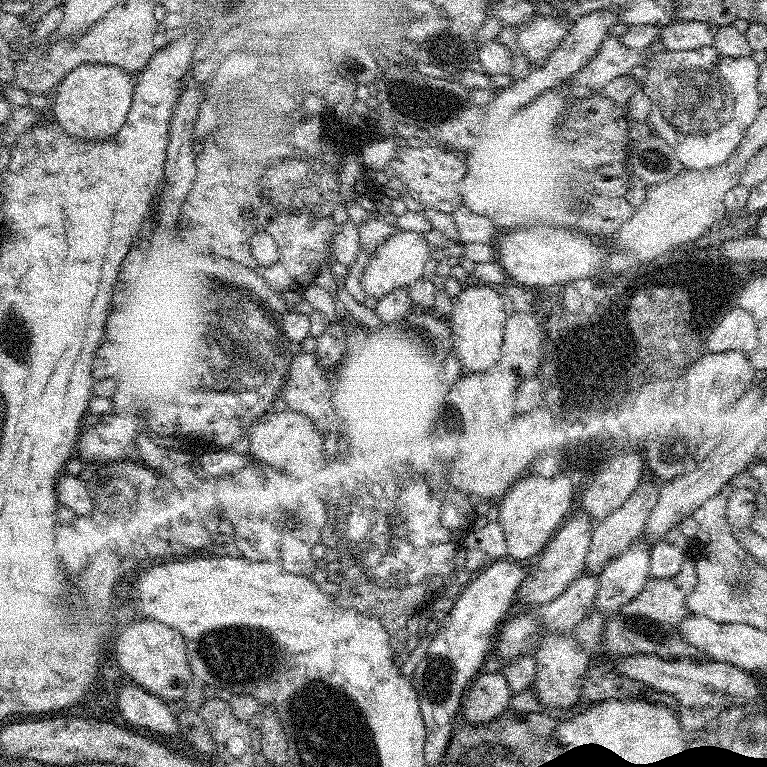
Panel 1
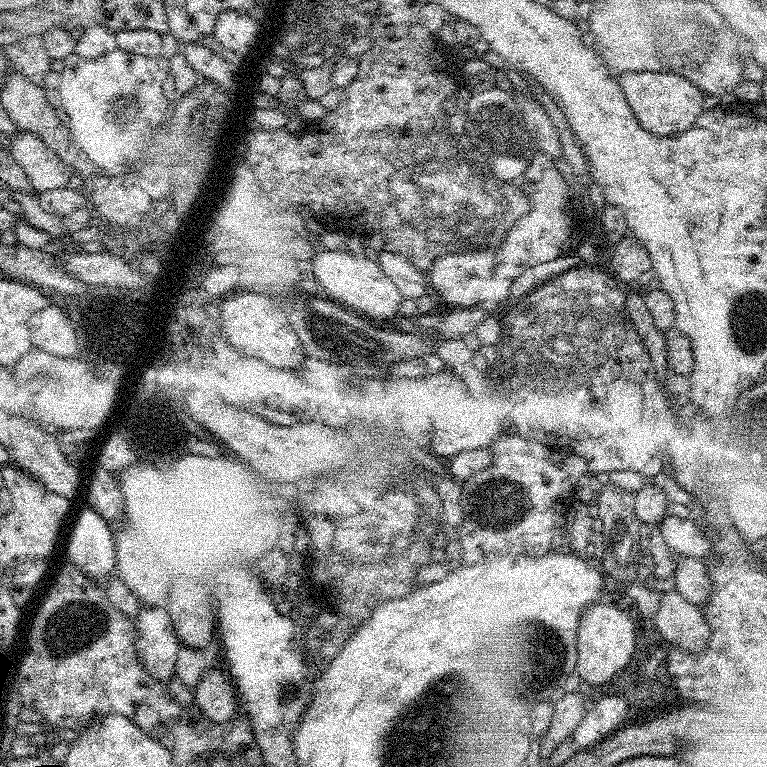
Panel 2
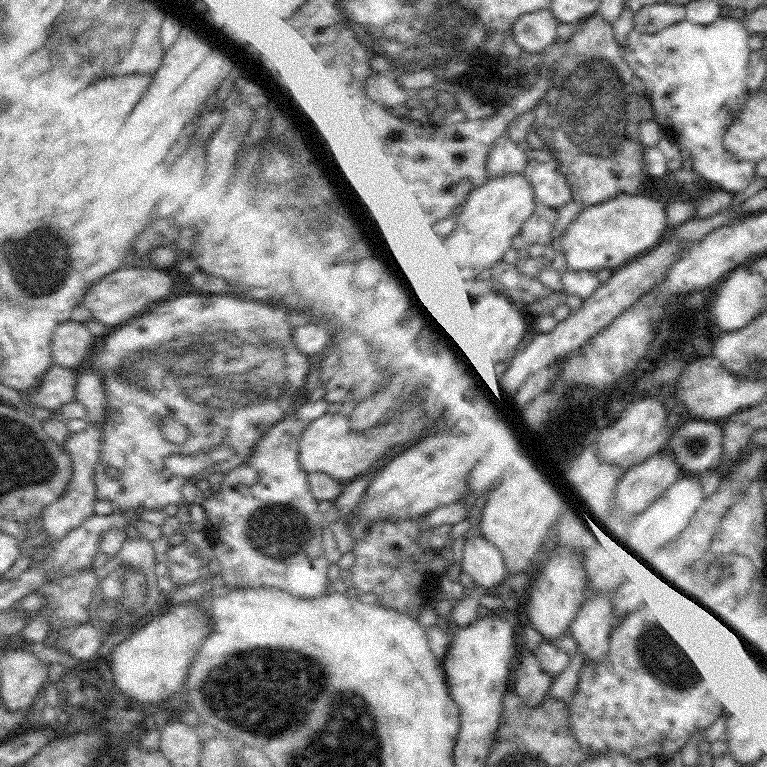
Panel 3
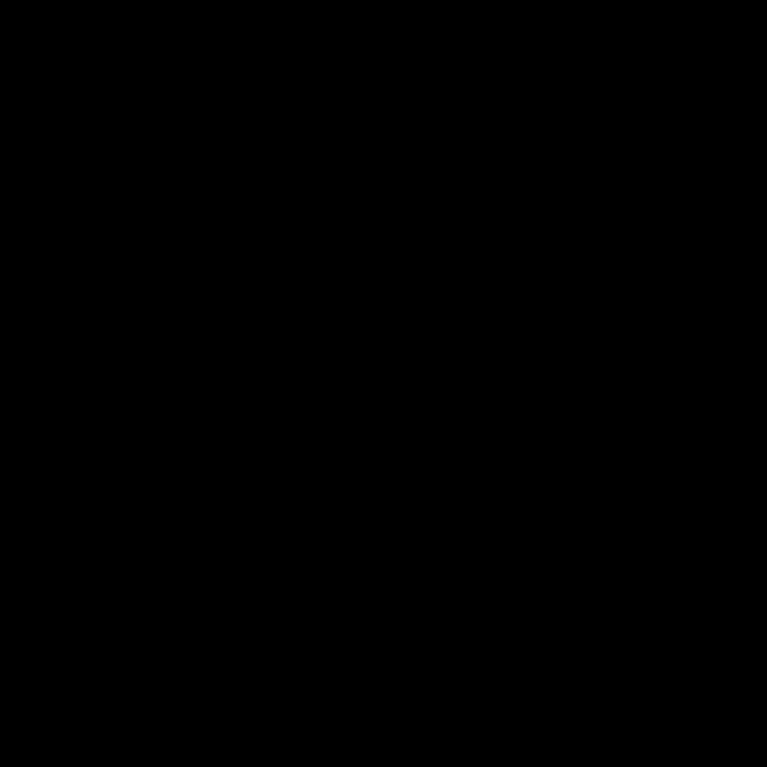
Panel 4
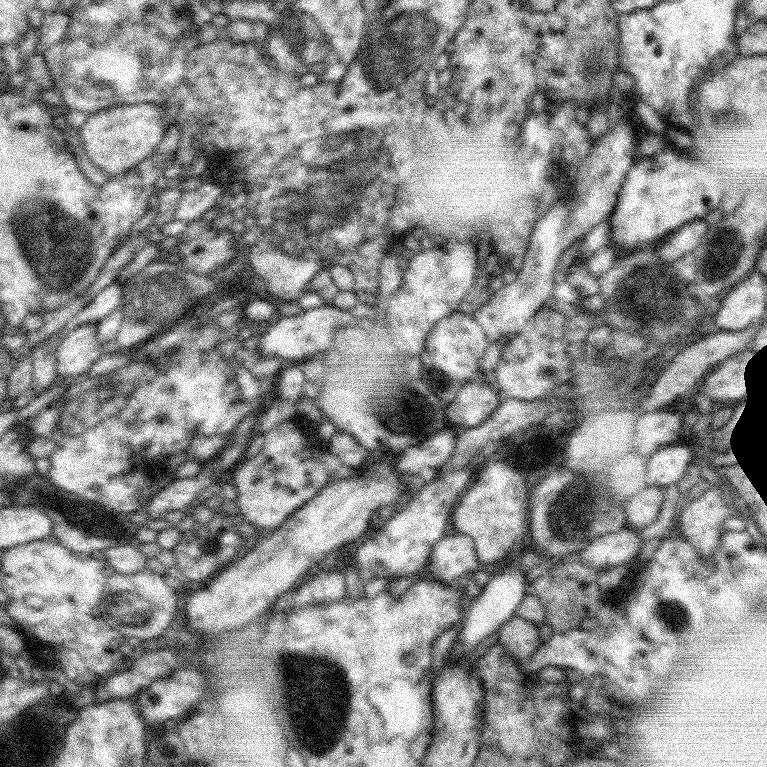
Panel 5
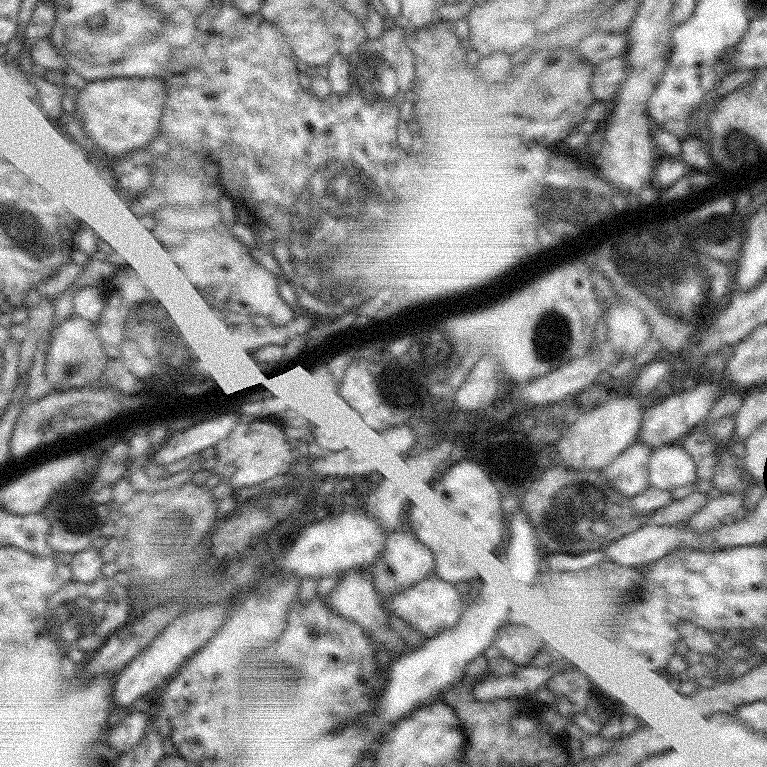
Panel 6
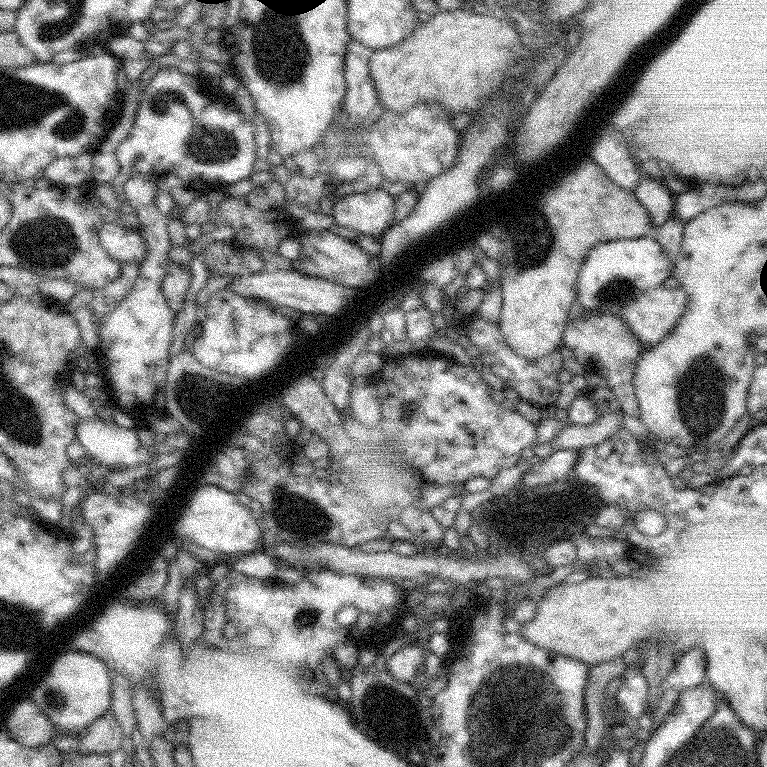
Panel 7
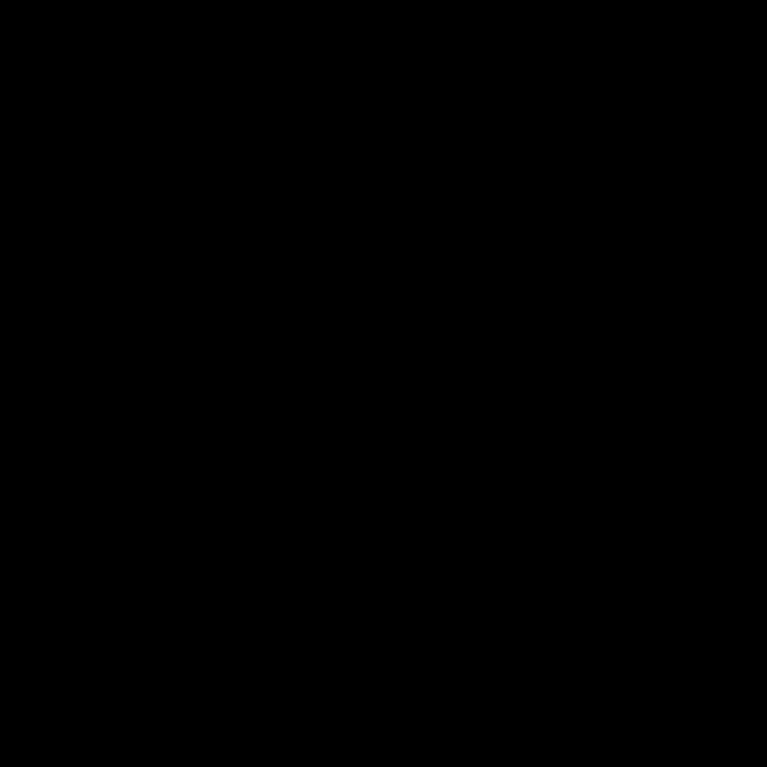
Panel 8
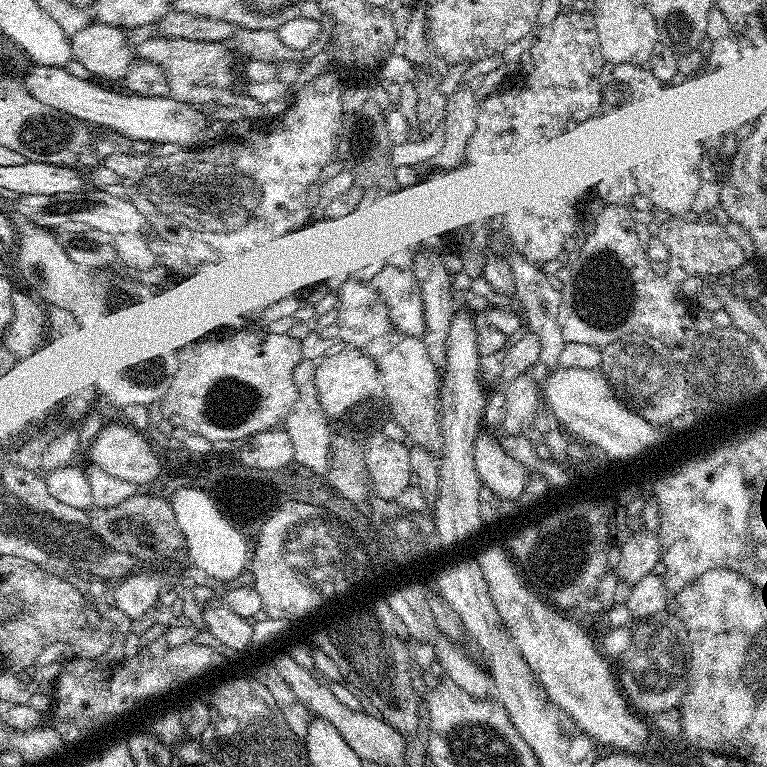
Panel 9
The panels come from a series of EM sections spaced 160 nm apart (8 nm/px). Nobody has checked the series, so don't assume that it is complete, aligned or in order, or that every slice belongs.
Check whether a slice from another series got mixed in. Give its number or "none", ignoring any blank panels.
7

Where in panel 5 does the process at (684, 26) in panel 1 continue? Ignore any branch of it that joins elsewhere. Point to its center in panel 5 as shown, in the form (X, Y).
(625, 2)

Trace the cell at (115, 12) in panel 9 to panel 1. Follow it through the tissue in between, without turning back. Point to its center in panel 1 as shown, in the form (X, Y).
(539, 37)

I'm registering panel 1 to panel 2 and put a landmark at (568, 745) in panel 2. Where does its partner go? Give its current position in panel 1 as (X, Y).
(208, 748)

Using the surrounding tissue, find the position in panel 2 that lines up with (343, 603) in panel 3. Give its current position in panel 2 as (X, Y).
(438, 583)

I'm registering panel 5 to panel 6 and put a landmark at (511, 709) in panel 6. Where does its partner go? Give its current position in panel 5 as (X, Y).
(512, 694)

